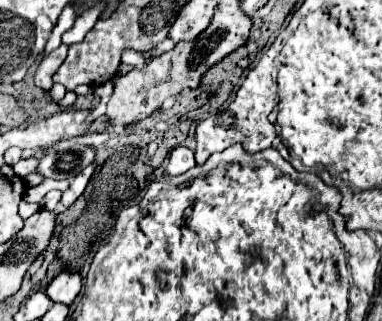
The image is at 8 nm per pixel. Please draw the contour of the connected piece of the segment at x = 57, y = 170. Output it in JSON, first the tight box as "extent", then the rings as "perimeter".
{"extent":[35,144,95,180],"perimeter":[[[77,144],[67,152],[49,152],[39,160],[39,166],[35,172],[39,172],[43,178],[53,180],[71,180],[79,170],[89,166],[95,160],[95,152],[89,146]]]}

